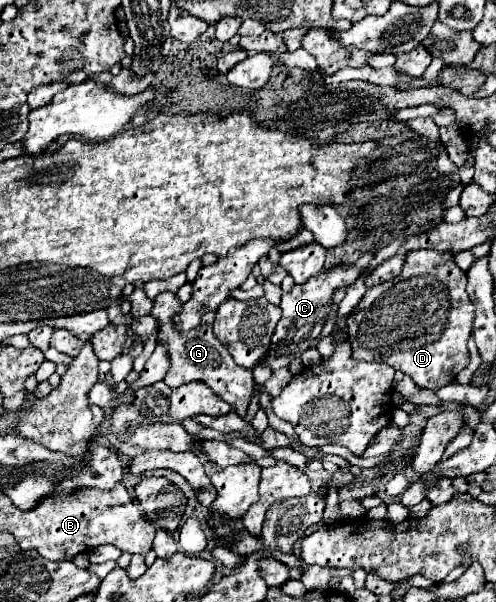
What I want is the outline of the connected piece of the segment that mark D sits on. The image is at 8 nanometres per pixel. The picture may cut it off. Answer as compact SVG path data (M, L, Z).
M414 250L408 254L406 264L398 278L370 288L356 312L348 318L348 336L354 348L356 360L388 362L394 370L408 374L420 388L438 390L458 376L470 362L468 338L472 334L474 304L466 294L466 274L454 264L452 254L440 254L434 250Z

